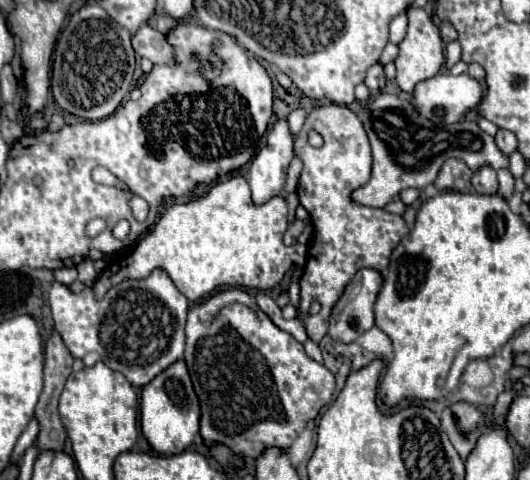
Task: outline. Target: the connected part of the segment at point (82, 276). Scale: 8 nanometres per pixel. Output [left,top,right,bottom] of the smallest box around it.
[77,259,97,287]

